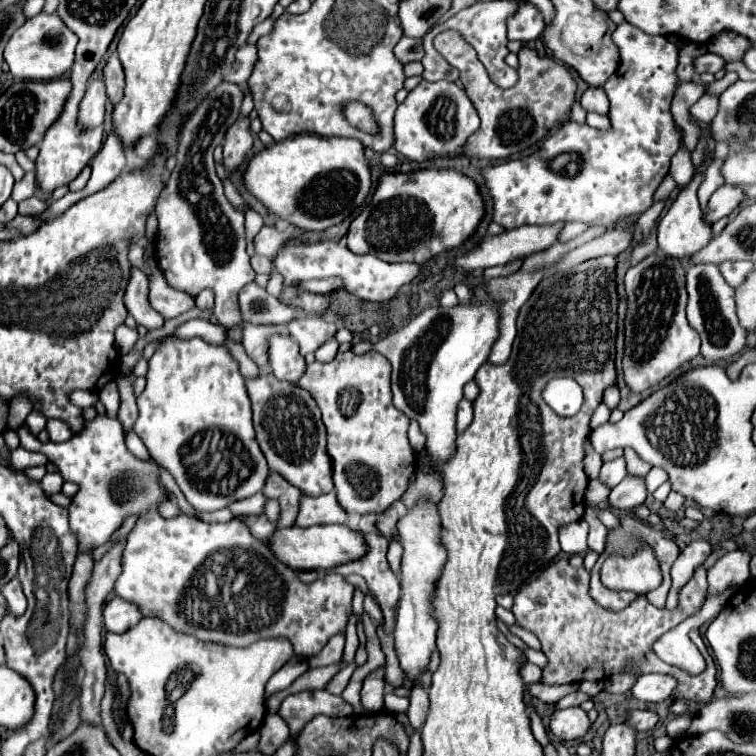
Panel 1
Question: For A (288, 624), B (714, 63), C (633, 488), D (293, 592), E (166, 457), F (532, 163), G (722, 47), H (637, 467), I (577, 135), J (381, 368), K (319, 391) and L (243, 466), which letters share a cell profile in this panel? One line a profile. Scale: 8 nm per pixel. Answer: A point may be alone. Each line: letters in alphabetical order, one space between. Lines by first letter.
A D
B
C
E L
F I
G
H
J K

